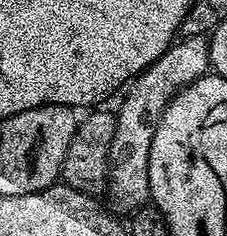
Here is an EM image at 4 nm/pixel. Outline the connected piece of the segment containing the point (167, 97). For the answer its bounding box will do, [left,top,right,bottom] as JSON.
[106,34,210,211]

